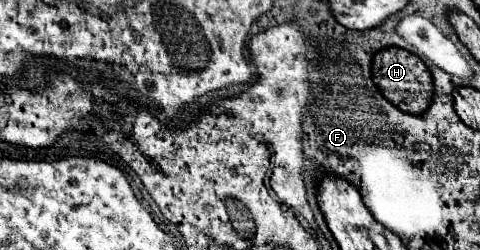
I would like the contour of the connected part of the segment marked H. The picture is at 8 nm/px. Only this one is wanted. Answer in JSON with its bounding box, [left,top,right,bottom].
[371,47,435,115]

